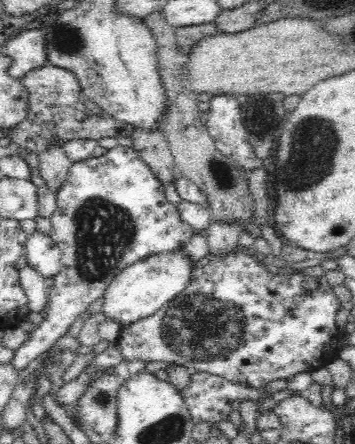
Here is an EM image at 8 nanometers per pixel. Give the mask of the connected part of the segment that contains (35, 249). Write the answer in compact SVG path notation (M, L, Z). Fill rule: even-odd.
M36 230L25 243L27 266L44 277L54 277L61 268L61 249L47 234Z

